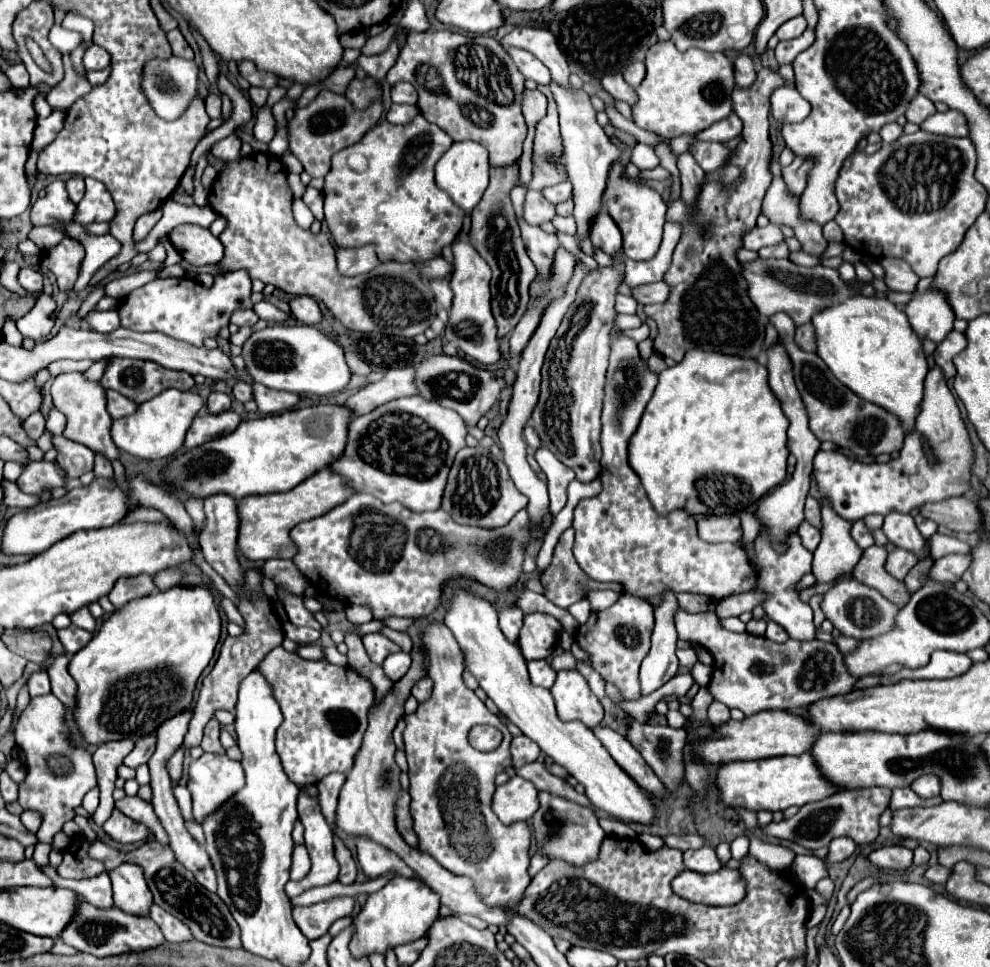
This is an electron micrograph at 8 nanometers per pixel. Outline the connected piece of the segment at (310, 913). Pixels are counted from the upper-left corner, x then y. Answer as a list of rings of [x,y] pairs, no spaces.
[[[334,898],[312,906],[296,906],[294,922],[308,940],[316,940],[328,932],[332,922],[336,922],[338,918],[350,916],[352,910],[354,910],[352,898]]]

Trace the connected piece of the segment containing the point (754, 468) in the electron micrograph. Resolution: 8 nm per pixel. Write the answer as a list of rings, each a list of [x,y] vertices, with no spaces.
[[[692,348],[688,350],[688,354],[684,356],[682,362],[678,362],[672,368],[666,368],[658,374],[658,386],[654,390],[652,400],[648,402],[640,426],[636,430],[636,434],[630,440],[630,464],[634,468],[634,472],[640,476],[640,482],[652,502],[652,506],[656,508],[656,512],[660,514],[668,514],[672,510],[686,510],[694,516],[724,516],[724,514],[740,514],[744,510],[754,510],[758,500],[774,486],[778,486],[784,478],[786,478],[786,458],[788,458],[788,430],[790,422],[782,410],[782,404],[778,398],[774,398],[772,388],[768,386],[768,370],[758,364],[754,358],[736,358],[736,356],[728,356],[728,354],[716,354],[716,352],[704,352],[700,348]]]

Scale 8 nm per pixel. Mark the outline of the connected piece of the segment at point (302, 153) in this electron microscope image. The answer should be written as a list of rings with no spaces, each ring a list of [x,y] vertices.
[[[322,90],[306,108],[296,110],[294,118],[288,122],[288,142],[290,152],[302,162],[304,170],[312,178],[324,178],[330,170],[332,156],[358,142],[368,128],[376,124],[382,114],[382,102],[374,102],[366,112],[356,112],[352,104],[342,94],[334,94],[330,90]]]

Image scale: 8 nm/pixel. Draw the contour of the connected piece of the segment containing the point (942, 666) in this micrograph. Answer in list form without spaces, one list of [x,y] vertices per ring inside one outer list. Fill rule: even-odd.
[[[936,650],[926,666],[916,670],[900,670],[894,676],[884,676],[882,684],[892,684],[902,678],[956,678],[964,674],[972,666],[972,660],[966,654]]]

